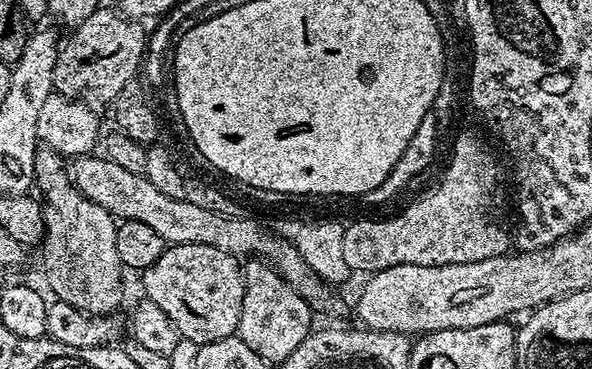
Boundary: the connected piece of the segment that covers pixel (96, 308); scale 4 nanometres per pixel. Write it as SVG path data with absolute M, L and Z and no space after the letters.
M47 147L34 159L35 188L44 192L44 277L52 288L52 297L70 303L85 315L106 315L120 303L117 218L97 201L91 201L74 184L65 158Z

